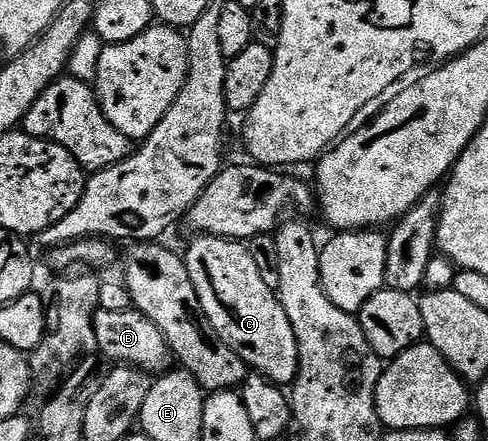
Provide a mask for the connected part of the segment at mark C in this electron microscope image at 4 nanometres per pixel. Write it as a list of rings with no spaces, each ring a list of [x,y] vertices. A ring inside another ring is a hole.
[[[200,234],[185,250],[185,262],[193,281],[193,289],[197,289],[201,309],[205,309],[205,317],[209,317],[209,325],[219,331],[221,338],[243,358],[252,372],[264,375],[272,383],[294,384],[295,374],[299,371],[297,337],[293,333],[293,325],[289,325],[289,317],[285,317],[285,309],[279,303],[278,294],[272,287],[265,285],[261,272],[253,262],[250,246],[238,239]]]

